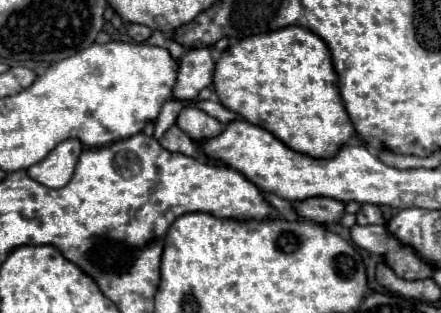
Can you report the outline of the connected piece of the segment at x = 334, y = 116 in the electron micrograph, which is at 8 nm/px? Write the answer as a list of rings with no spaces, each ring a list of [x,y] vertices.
[[[290,25],[278,31],[250,35],[228,47],[216,61],[214,91],[226,109],[238,113],[252,125],[272,131],[272,135],[276,135],[282,143],[304,155],[332,157],[354,135],[352,121],[338,91],[338,75],[334,71],[328,45],[306,27]]]

